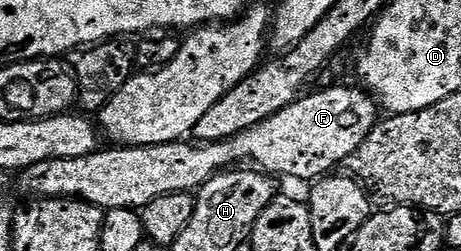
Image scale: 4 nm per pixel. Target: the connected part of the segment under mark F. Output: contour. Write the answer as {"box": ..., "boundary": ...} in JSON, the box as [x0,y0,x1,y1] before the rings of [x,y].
{"box":[17,85,380,211],"boundary":[[[338,85],[335,89],[322,89],[319,93],[307,92],[305,95],[293,101],[288,107],[284,107],[284,111],[280,111],[276,115],[272,115],[268,119],[264,119],[256,127],[252,127],[248,131],[244,131],[240,135],[236,135],[232,139],[224,139],[223,141],[217,141],[216,143],[191,143],[189,140],[183,139],[181,141],[173,141],[167,145],[127,145],[125,147],[106,147],[99,148],[96,153],[89,153],[87,157],[81,157],[80,159],[52,159],[51,161],[45,161],[44,163],[36,163],[32,167],[21,170],[17,174],[18,185],[23,189],[24,192],[30,196],[30,199],[53,199],[56,197],[65,197],[67,199],[73,199],[75,201],[86,201],[90,205],[95,205],[98,209],[103,211],[107,209],[137,209],[141,211],[145,205],[152,203],[154,199],[160,199],[162,195],[172,195],[173,193],[194,193],[195,191],[202,188],[203,185],[207,185],[218,173],[223,171],[229,171],[235,167],[253,167],[267,175],[273,175],[275,178],[281,179],[281,177],[295,177],[298,181],[307,181],[307,183],[313,183],[329,174],[338,164],[349,162],[351,155],[354,154],[360,147],[360,143],[364,143],[364,139],[368,139],[368,135],[376,128],[379,124],[380,114],[379,106],[376,104],[375,98],[371,94],[367,93],[365,89],[361,87],[355,87],[355,89],[345,89],[344,86]]]}

